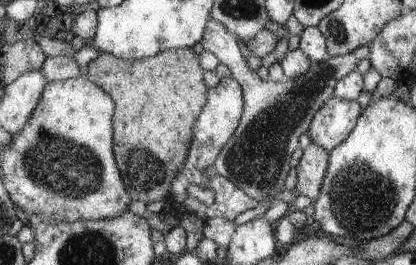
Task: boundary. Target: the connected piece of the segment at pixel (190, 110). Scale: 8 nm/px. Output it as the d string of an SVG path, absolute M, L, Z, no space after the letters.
M192 48L164 50L141 60L125 60L112 54L100 53L84 71L88 81L101 87L114 100L113 154L131 199L139 199L146 205L166 199L171 195L172 182L187 158L194 124L206 105L208 88L204 84L205 71L199 62L199 55Z

